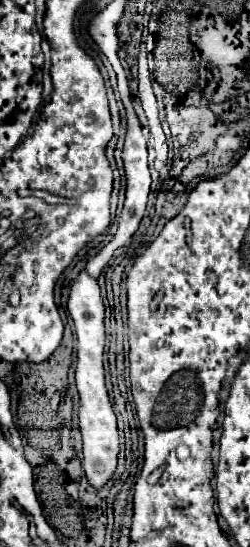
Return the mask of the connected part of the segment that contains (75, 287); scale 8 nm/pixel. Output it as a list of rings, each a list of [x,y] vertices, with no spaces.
[[[85,271],[77,277],[71,285],[69,301],[67,301],[69,315],[75,323],[77,333],[77,391],[81,397],[79,409],[79,429],[83,435],[83,469],[87,481],[95,489],[103,489],[117,469],[119,459],[119,433],[117,433],[117,419],[107,395],[105,375],[103,375],[103,347],[105,347],[105,305],[103,295],[95,279],[91,279]]]

